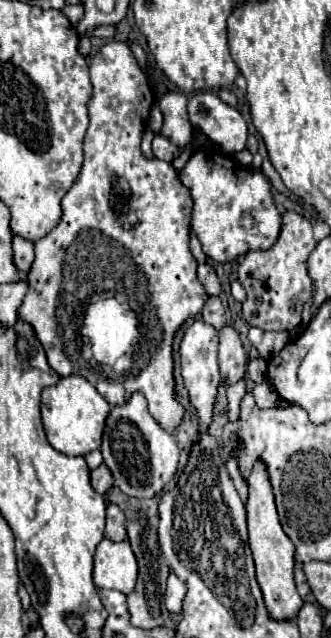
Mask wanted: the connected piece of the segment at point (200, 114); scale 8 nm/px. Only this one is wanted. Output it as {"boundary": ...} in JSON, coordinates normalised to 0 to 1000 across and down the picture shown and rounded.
{"boundary":[[[634,143],[592,146],[568,158],[568,183],[592,205],[671,227],[677,237],[719,240],[743,234],[749,196],[737,183],[707,168],[671,161],[659,149]]]}

